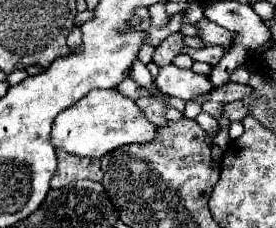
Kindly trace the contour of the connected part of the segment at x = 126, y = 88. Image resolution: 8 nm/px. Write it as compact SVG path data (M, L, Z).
M131 78L123 80L123 82L117 86L117 90L119 90L123 96L131 98L131 100L137 100L137 98L141 98L141 96L151 96L143 86L139 86L137 82L133 82Z

